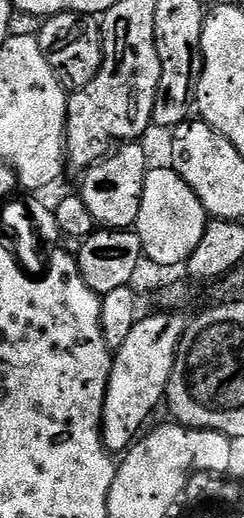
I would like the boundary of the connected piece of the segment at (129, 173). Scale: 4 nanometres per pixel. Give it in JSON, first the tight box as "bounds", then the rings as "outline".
{"bounds":[78,143,149,229],"outline":[[[124,143],[83,174],[84,186],[78,189],[78,196],[84,200],[86,207],[90,207],[90,213],[94,215],[97,226],[106,229],[132,229],[135,226],[142,207],[142,191],[149,168],[148,153],[140,143]]]}

